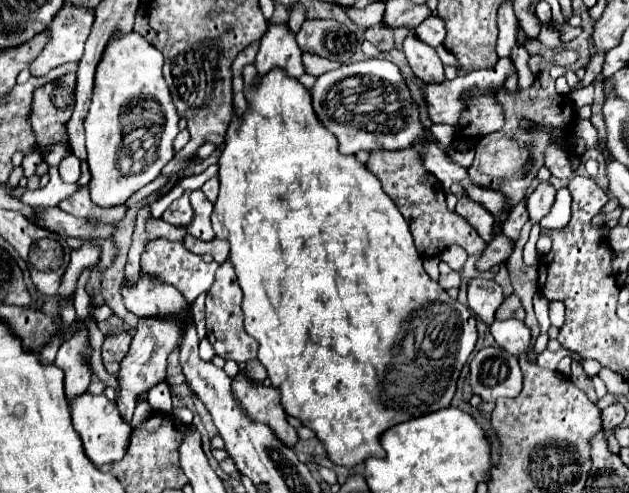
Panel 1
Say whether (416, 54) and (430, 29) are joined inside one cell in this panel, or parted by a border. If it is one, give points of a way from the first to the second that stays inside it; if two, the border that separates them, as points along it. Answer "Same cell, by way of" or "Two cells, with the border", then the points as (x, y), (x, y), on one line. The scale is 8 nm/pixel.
Two cells, with the border (415, 30), (416, 37), (420, 39), (422, 43), (426, 43), (426, 45), (429, 45), (430, 47), (433, 47), (435, 49)

